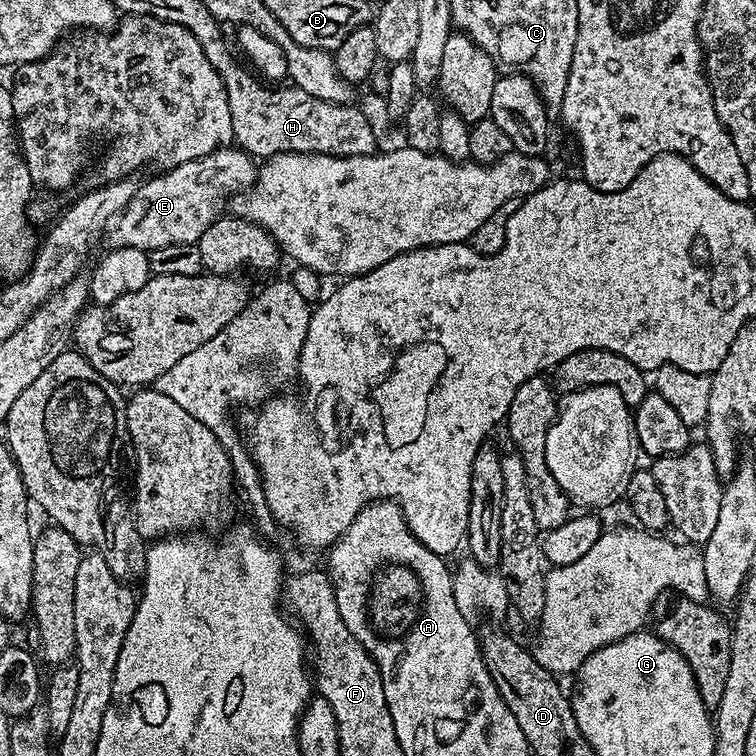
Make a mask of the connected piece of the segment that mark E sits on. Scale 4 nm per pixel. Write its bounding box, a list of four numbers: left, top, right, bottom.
[106,146,257,253]

